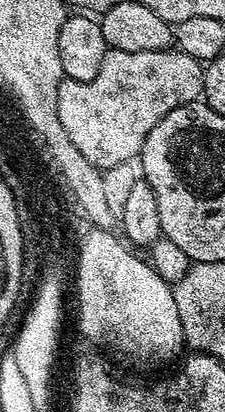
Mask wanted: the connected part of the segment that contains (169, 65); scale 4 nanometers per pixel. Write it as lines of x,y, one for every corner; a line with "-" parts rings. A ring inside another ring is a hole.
176,50
106,51
103,66
91,82
62,80
59,86
59,114
63,130
79,154
99,169
140,157
141,147
155,126
171,110
202,99
205,70
202,61

